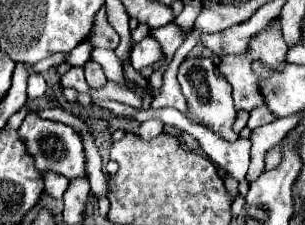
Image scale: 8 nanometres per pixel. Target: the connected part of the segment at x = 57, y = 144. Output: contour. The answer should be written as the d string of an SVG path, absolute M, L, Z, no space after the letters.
M30 112L20 126L20 136L28 144L28 152L34 156L38 170L56 172L56 174L62 174L68 180L88 176L86 174L86 154L84 154L82 138L74 128L70 128L66 124L56 124L56 122L50 122L50 120L40 120L36 112Z

